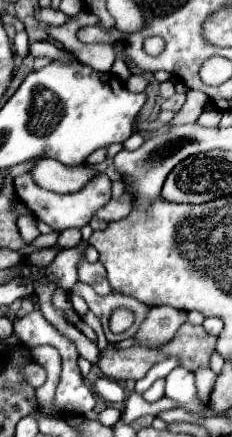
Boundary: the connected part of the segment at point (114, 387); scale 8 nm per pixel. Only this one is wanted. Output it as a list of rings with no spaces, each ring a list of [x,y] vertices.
[[[98,378],[94,384],[98,396],[106,402],[122,402],[124,400],[124,390],[116,380],[102,380]]]

